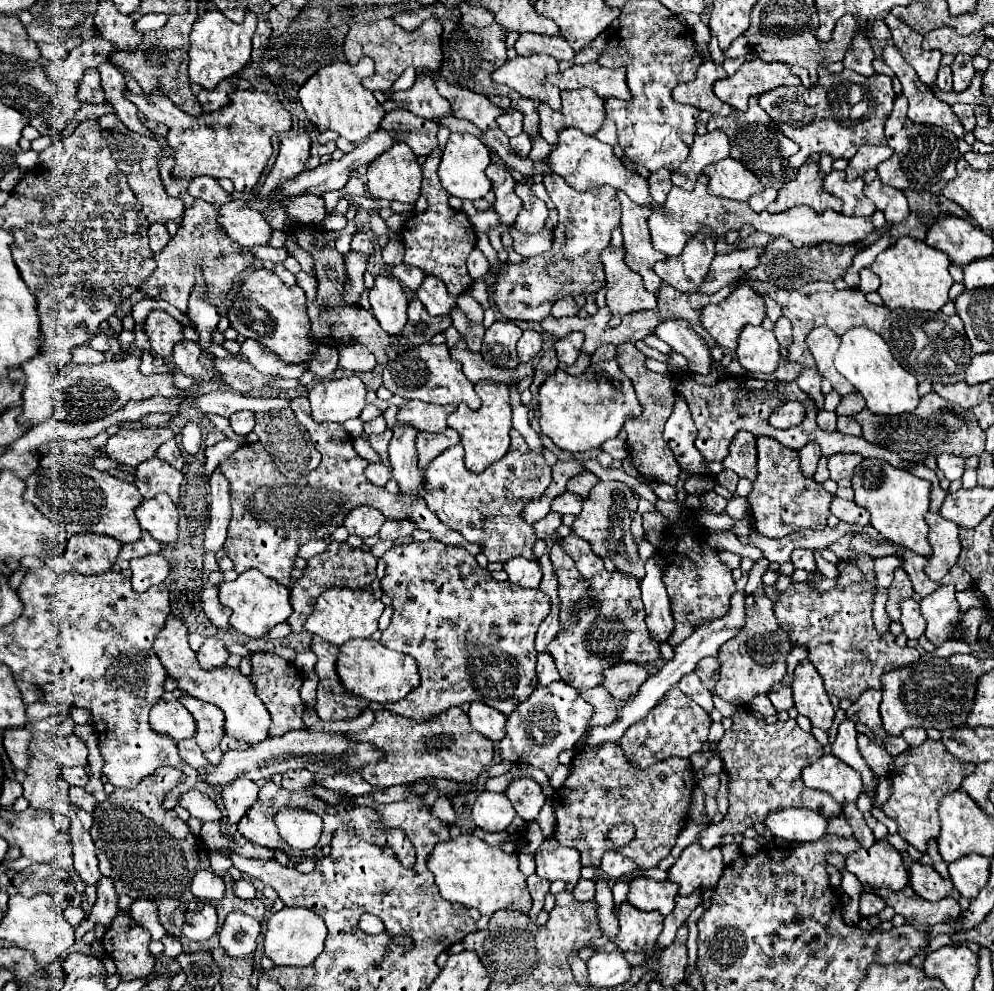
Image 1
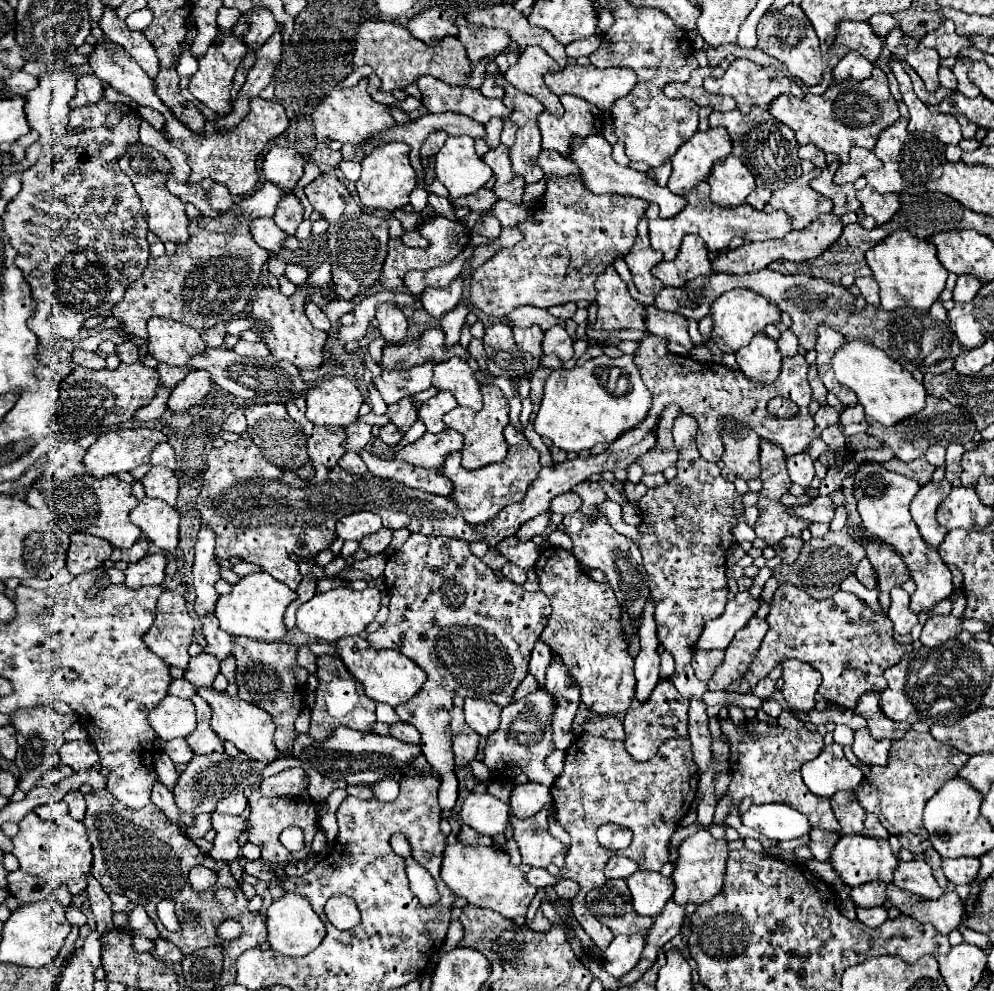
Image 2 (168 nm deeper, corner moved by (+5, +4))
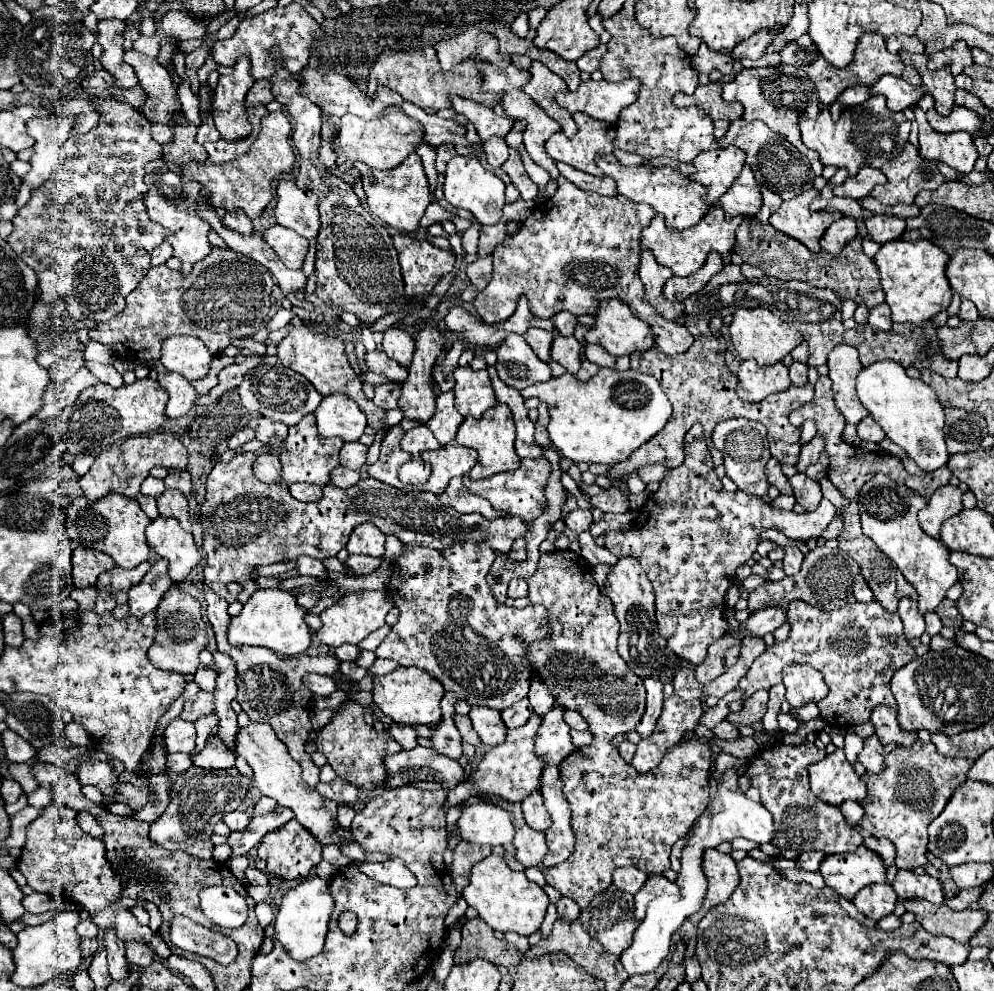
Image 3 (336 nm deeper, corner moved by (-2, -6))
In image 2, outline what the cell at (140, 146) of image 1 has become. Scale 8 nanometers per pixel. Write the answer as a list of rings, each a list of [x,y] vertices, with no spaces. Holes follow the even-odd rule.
[[[132,144],[128,146],[128,152],[126,156],[120,158],[120,168],[126,176],[130,176],[140,200],[142,200],[142,206],[146,208],[148,212],[148,224],[150,224],[150,230],[162,240],[162,242],[174,242],[174,244],[186,244],[188,242],[188,216],[186,216],[186,206],[180,198],[172,196],[166,188],[166,180],[168,180],[168,174],[172,172],[172,166],[170,162],[158,152],[154,150],[152,146],[144,146],[144,144]]]

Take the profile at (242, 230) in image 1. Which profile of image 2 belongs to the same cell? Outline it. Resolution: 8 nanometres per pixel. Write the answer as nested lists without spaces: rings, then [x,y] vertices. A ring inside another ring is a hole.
[[[256,218],[252,222],[252,236],[256,244],[270,254],[280,254],[284,250],[284,240],[288,238],[288,234],[282,232],[272,218]]]

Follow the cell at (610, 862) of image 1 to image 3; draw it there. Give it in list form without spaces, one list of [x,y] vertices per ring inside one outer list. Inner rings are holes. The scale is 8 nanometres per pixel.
[[[617,868],[613,874],[613,884],[619,890],[631,892],[631,894],[635,894],[645,884],[645,880],[647,880],[647,874],[643,874],[637,868]]]

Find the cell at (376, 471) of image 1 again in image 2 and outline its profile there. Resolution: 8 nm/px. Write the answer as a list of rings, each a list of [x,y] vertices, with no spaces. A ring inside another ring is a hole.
[[[346,452],[346,454],[338,460],[338,466],[344,468],[346,472],[350,472],[350,474],[364,474],[364,472],[368,472],[368,468],[366,468],[366,464],[362,462],[360,454],[354,454],[354,452]]]

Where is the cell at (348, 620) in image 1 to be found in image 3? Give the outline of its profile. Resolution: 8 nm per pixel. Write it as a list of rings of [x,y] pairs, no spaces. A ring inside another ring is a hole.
[[[385,590],[345,594],[333,606],[329,606],[319,614],[323,626],[315,632],[315,636],[331,648],[337,648],[341,644],[359,644],[363,638],[367,638],[371,632],[375,632],[385,624],[385,616],[391,608],[393,608],[393,598]]]

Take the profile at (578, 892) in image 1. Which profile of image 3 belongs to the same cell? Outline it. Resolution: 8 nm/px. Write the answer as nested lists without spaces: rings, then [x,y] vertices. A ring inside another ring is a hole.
[[[559,898],[557,912],[559,912],[559,916],[563,920],[577,920],[579,914],[581,914],[581,908],[573,900],[569,900],[569,898]]]

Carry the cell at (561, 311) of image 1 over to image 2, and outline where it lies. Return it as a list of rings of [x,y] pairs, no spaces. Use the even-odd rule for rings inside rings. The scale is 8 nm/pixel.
[[[566,302],[566,304],[560,304],[560,306],[552,306],[552,308],[548,308],[548,312],[552,314],[552,316],[556,316],[556,318],[572,318],[574,316],[574,312],[576,312],[576,304],[574,302]]]

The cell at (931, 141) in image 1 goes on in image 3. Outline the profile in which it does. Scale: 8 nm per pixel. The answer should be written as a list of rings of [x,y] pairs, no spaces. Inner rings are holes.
[[[905,142],[903,152],[881,166],[887,176],[885,186],[877,186],[871,196],[883,204],[913,204],[915,196],[921,190],[935,190],[945,182],[945,176],[939,172],[937,162],[923,158],[911,142]]]

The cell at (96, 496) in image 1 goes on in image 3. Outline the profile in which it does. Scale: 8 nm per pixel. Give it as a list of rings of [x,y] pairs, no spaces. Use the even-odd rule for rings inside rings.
[[[111,492],[99,498],[99,502],[91,502],[87,496],[75,498],[67,510],[65,532],[73,540],[73,548],[87,546],[109,554],[121,568],[135,568],[149,558],[149,546],[145,540],[145,528],[149,522],[149,516],[141,510],[137,500]]]

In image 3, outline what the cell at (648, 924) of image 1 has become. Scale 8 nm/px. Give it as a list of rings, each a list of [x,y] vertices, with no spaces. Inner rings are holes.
[[[613,884],[597,894],[593,898],[593,902],[589,904],[589,908],[585,908],[579,916],[583,928],[589,932],[591,938],[595,938],[609,954],[615,954],[619,956],[631,942],[633,942],[633,934],[635,930],[639,928],[639,920],[633,918],[633,910],[635,910],[635,904],[633,904],[633,896],[627,894],[627,892],[621,892],[617,890]]]

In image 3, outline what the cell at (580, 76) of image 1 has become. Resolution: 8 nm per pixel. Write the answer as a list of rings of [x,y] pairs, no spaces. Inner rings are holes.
[[[629,78],[623,82],[587,80],[581,82],[577,92],[555,94],[555,100],[559,106],[569,110],[569,114],[585,112],[597,120],[615,124],[619,112],[637,100],[639,86],[641,82],[637,78]]]

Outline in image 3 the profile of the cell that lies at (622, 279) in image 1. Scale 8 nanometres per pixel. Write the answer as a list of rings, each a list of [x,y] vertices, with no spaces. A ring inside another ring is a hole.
[[[617,298],[599,302],[595,326],[585,334],[585,342],[603,346],[613,356],[631,354],[635,350],[647,350],[655,342],[651,338],[651,326],[631,314]]]

